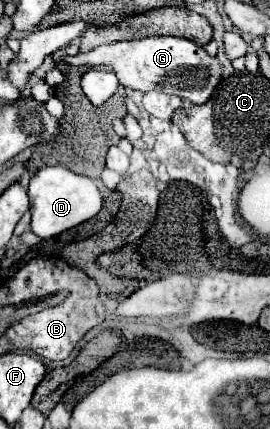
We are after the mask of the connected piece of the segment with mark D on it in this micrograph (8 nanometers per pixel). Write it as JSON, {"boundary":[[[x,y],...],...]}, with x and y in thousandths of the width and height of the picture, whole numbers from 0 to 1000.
{"boundary":[[[226,385],[204,389],[159,389],[137,399],[137,408],[107,427],[107,469],[115,469],[115,538],[144,548],[152,557],[204,552],[233,538],[256,538],[330,510],[344,510],[374,483],[381,464],[367,450],[367,436],[344,417],[285,408]]]}

